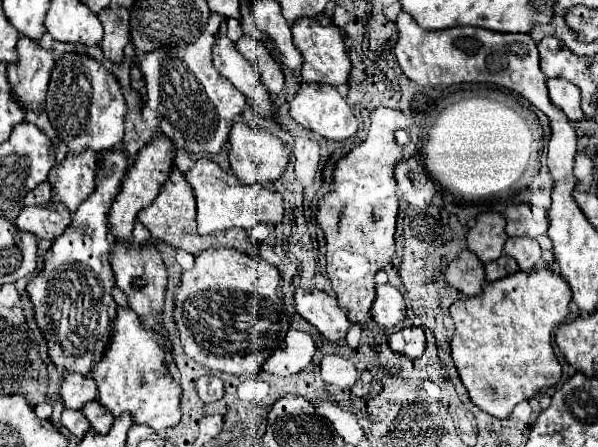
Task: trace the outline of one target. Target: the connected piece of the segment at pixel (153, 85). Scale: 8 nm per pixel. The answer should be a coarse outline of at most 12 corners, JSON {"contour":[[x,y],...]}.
{"contour":[[216,36],[144,54],[146,104],[178,150],[216,154],[246,96]]}

